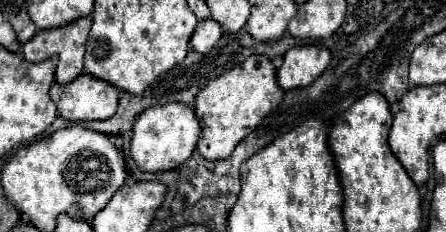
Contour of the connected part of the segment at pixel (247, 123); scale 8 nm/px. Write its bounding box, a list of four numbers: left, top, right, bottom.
[195,56,283,160]

